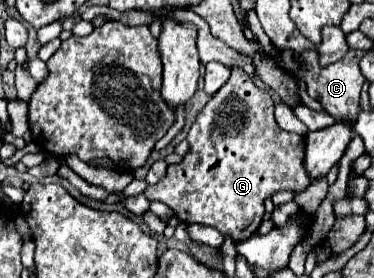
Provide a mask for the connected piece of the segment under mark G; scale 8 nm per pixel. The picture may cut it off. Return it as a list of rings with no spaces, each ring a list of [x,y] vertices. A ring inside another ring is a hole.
[[[231,67],[229,81],[203,107],[187,135],[187,141],[191,145],[191,151],[183,157],[183,161],[179,165],[169,165],[167,175],[151,189],[145,189],[143,195],[149,201],[161,201],[171,207],[179,221],[211,225],[219,229],[223,237],[233,237],[235,243],[249,239],[259,229],[265,213],[263,201],[267,197],[281,189],[303,191],[311,183],[303,167],[305,137],[287,133],[277,125],[269,93],[255,87],[255,83],[245,71],[241,71],[241,67]]]

